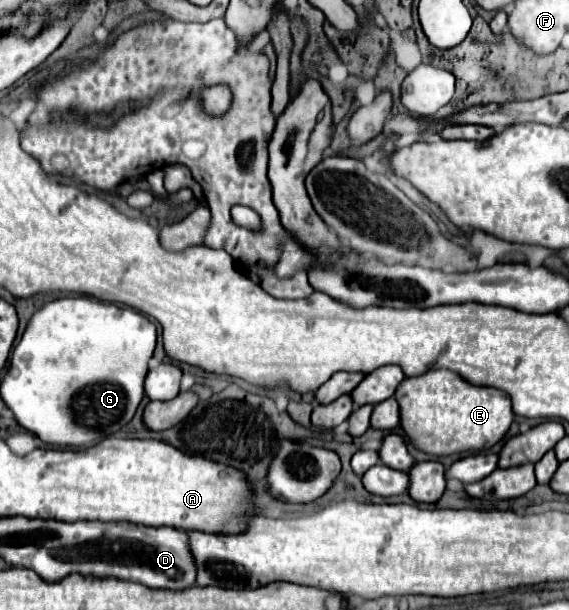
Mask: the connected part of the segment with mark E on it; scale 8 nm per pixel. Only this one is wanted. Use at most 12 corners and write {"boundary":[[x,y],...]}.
{"boundary":[[449,369],[403,379],[401,427],[431,455],[487,451],[505,391]]}

